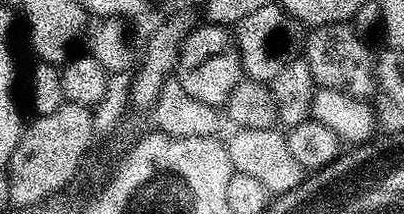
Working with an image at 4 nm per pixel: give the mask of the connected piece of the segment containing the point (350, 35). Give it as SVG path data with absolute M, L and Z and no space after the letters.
M346 22L324 24L312 29L306 40L304 37L303 58L307 62L307 66L311 66L313 83L317 88L330 88L331 90L339 90L348 96L362 98L374 95L373 61L375 56L372 51L369 53L369 48L365 45L365 40L360 34L362 35L352 23Z

